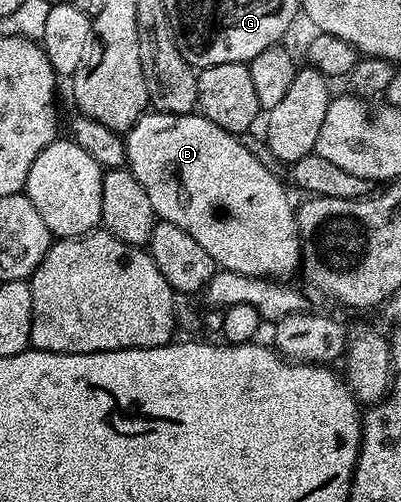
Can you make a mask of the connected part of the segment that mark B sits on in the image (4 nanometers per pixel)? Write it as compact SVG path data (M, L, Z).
M151 110L140 116L139 121L125 133L125 139L127 141L126 167L130 168L132 174L137 178L137 182L141 182L141 186L145 186L145 194L149 194L149 202L153 202L156 217L173 226L181 226L181 230L185 230L185 234L190 234L204 248L205 254L209 254L209 258L213 258L215 265L222 271L236 272L242 276L262 276L280 282L286 281L291 278L287 276L293 275L294 272L296 275L300 271L301 233L296 205L294 203L291 205L291 200L287 197L282 182L277 178L278 175L275 172L265 170L265 166L261 166L261 162L257 162L257 158L253 158L253 154L249 154L249 150L245 150L242 139L236 133L226 132L224 128L209 122L209 118L205 118L201 114L178 116L177 114Z

